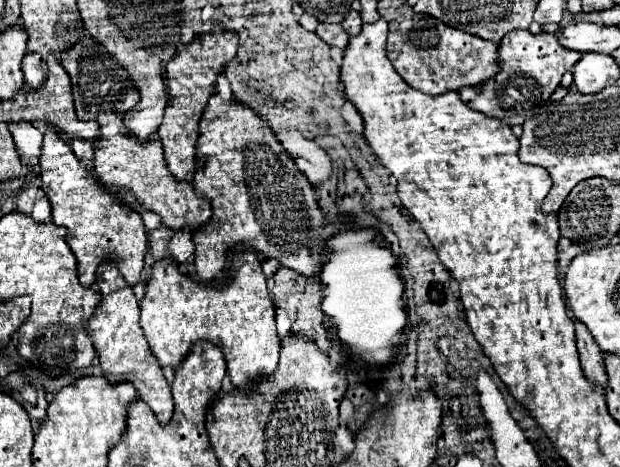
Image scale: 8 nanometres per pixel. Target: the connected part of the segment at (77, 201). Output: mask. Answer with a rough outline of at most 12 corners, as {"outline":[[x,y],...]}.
{"outline":[[51,127],[39,165],[79,281],[111,253],[141,277],[147,231]]}

